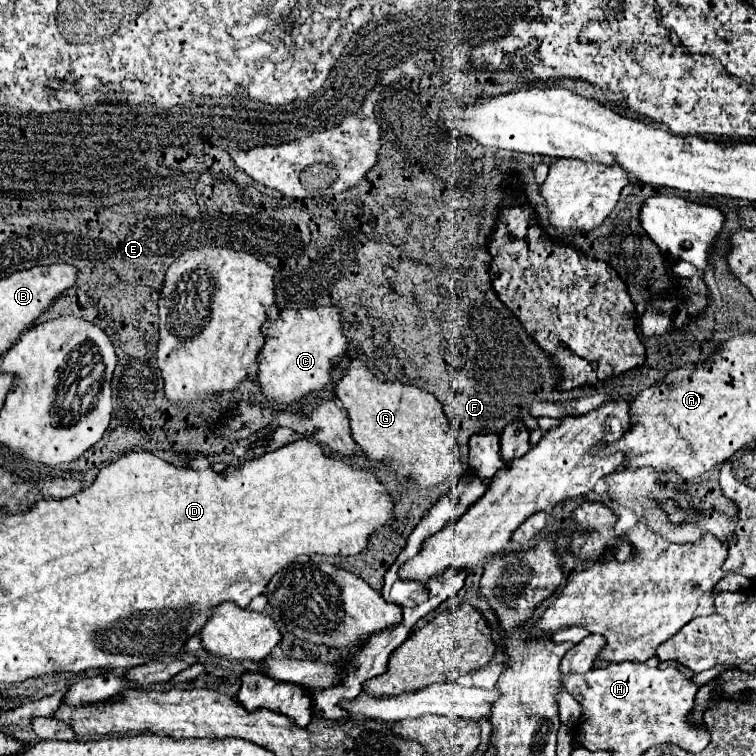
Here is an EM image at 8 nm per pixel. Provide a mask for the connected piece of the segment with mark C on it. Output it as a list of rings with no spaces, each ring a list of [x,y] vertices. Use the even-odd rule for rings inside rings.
[[[314,307],[314,309],[284,309],[276,321],[266,321],[262,327],[264,347],[260,349],[262,361],[258,363],[258,383],[262,395],[280,405],[280,407],[294,407],[302,409],[302,401],[312,395],[314,391],[322,391],[332,385],[332,369],[340,363],[346,353],[346,339],[342,333],[340,311],[336,307]]]

